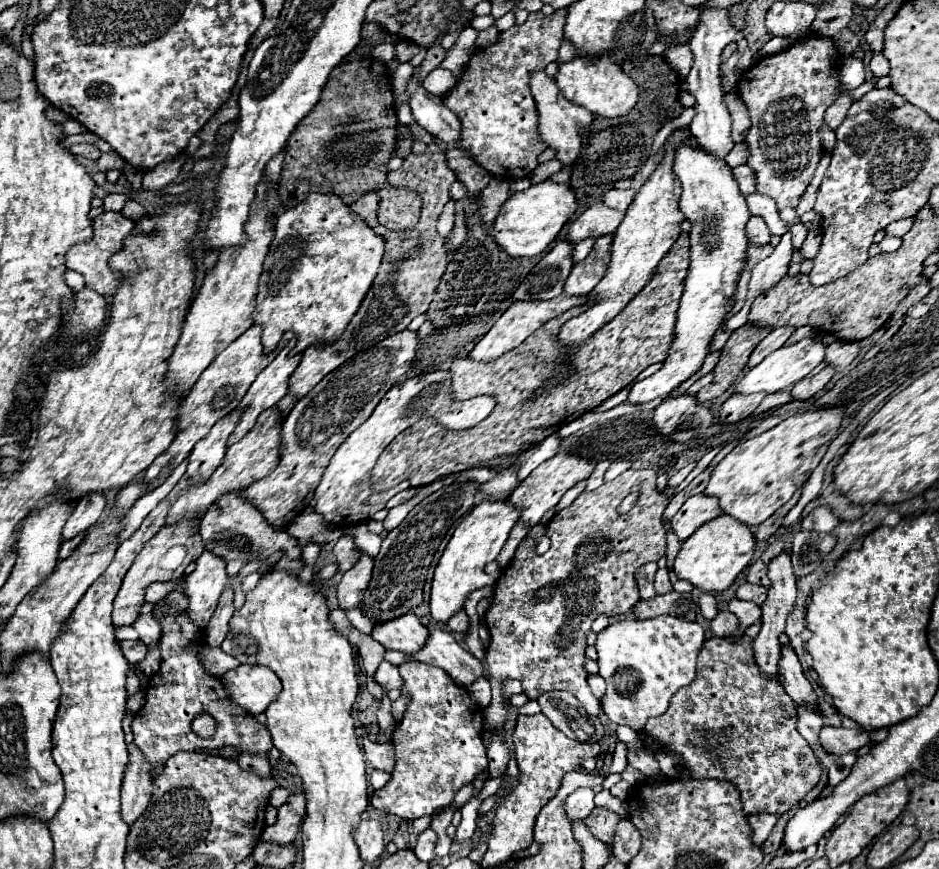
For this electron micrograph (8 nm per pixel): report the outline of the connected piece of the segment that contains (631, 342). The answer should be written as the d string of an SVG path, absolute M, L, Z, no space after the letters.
M680 233L678 241L670 247L666 257L660 261L660 265L656 269L656 275L650 279L650 283L614 317L614 321L606 323L600 331L596 331L594 337L588 339L588 343L582 343L582 345L578 345L578 347L574 347L570 351L568 361L570 361L570 365L574 369L574 375L564 385L554 385L548 391L538 393L534 399L528 399L532 395L532 391L538 389L544 383L544 379L550 377L550 363L554 363L560 357L560 353L562 353L560 345L556 343L558 327L562 323L566 323L568 319L580 315L594 303L573 307L558 315L556 319L544 323L522 345L514 347L512 351L504 353L498 359L492 359L492 361L474 361L470 357L454 359L454 363L450 367L454 399L462 401L462 399L470 399L470 397L476 397L476 395L494 395L496 397L494 411L484 421L480 421L478 425L464 430L444 429L432 418L424 418L416 422L400 433L394 439L394 443L390 443L382 451L382 455L378 457L378 461L376 461L374 469L372 469L370 487L374 491L386 491L386 489L398 485L400 481L410 481L412 487L422 487L422 485L438 479L438 477L446 477L450 473L464 471L464 469L468 469L468 467L472 467L476 463L490 461L494 457L498 457L498 455L512 455L508 461L504 461L500 465L500 469L502 469L502 467L510 465L518 457L518 453L538 445L542 439L546 439L548 435L556 433L558 431L556 427L562 427L564 423L570 423L572 419L576 419L576 417L596 409L602 401L606 401L608 397L612 397L620 389L628 387L646 367L650 367L652 363L664 361L668 357L670 347L672 347L672 339L676 337L674 335L674 325L676 325L676 313L678 313L678 305L680 305L680 287L682 287L682 279L686 275L686 267L688 267L688 261L690 261L688 259L690 257L688 249L690 249L688 247L688 233Z

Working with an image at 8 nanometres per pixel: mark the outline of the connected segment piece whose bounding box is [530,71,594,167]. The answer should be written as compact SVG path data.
M536 71L530 79L530 89L532 95L536 99L536 109L538 109L538 135L542 137L542 141L556 151L556 159L562 163L562 167L570 167L582 149L582 129L590 127L590 123L594 121L594 115L590 115L590 111L586 111L584 107L578 107L576 103L570 103L558 89L556 81L550 79L544 71Z

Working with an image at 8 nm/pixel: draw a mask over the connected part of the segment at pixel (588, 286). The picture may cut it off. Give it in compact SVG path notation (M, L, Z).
M602 235L596 239L588 257L572 267L564 283L564 293L588 295L596 287L596 283L602 279L606 271L606 263L610 261L610 243L612 243L612 235Z

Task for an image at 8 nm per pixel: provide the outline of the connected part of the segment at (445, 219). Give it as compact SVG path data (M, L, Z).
M448 201L444 205L444 211L442 211L440 219L438 219L438 233L442 237L446 237L454 227L454 209L456 209L456 201Z

